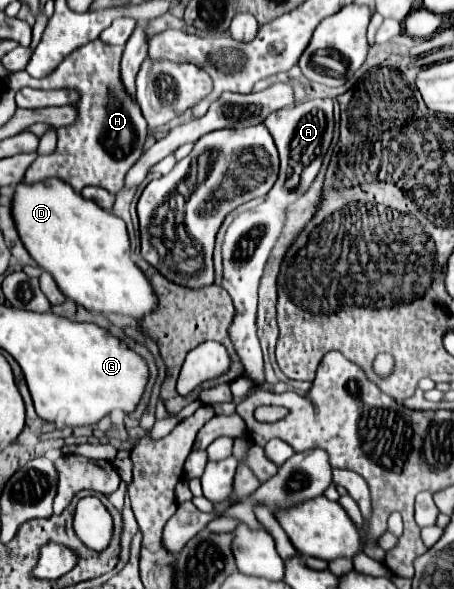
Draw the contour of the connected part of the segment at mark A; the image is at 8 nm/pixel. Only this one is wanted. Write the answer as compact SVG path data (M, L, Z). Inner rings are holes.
M311 99L305 103L299 103L291 109L277 111L269 115L265 121L265 127L275 139L275 145L279 149L281 157L281 171L279 179L273 185L273 189L267 193L265 203L237 215L233 223L229 225L225 239L223 239L223 281L221 287L231 295L233 305L237 309L233 325L229 329L231 341L245 365L245 371L251 375L251 379L257 385L265 383L265 369L263 369L263 353L257 339L257 325L255 325L255 313L257 313L257 287L259 279L263 275L265 263L271 257L271 249L275 247L281 229L287 221L287 209L291 203L295 203L315 181L321 165L323 165L323 153L329 149L333 139L333 99Z

